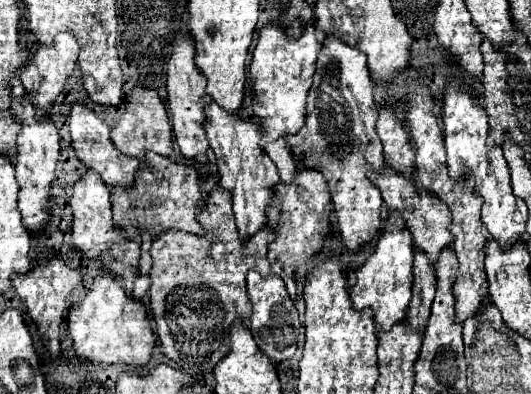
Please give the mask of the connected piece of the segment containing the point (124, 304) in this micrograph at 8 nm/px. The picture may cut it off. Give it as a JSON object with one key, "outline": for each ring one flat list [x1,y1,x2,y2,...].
{"outline":[[104,268,102,276,94,278,84,300,72,308,68,316,68,332,74,342,76,356,102,368,112,364,128,364,136,368,146,366,156,342,144,304,128,298,120,280]]}

